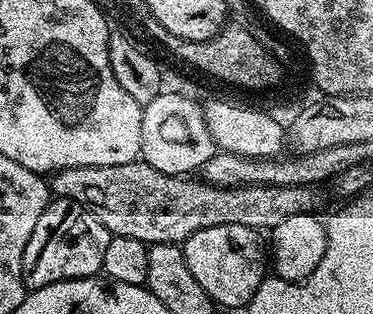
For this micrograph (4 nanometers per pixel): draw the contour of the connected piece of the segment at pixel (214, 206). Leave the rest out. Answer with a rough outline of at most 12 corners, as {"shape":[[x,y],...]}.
{"shape":[[142,159],[65,168],[49,188],[114,236],[182,243],[205,227],[272,231],[323,185],[165,175]]}

